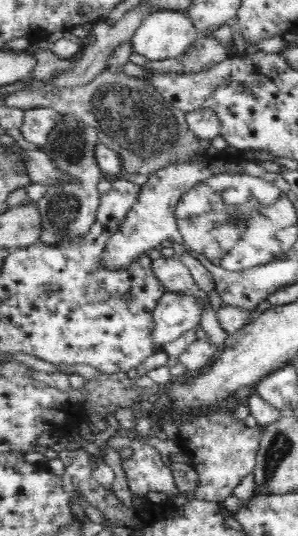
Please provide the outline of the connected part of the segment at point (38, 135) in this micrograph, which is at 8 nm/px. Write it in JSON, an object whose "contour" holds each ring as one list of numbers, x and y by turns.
{"contour":[[51,108,25,109,24,122,19,130,23,137,42,148,48,142,48,135,63,120,63,114]]}

